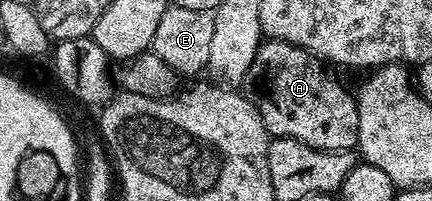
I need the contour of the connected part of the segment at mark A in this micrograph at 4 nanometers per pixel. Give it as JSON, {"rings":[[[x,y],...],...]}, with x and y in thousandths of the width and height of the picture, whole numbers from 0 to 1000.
{"rings":[[[613,194],[606,209],[604,239],[590,264],[590,303],[581,303],[576,393],[595,393],[590,507],[600,582],[609,582],[609,622],[623,647],[625,677],[701,701],[701,721],[720,721],[720,741],[750,751],[813,751],[826,731],[831,542],[819,458],[808,458],[759,348],[769,353],[734,279],[664,204]]]}

